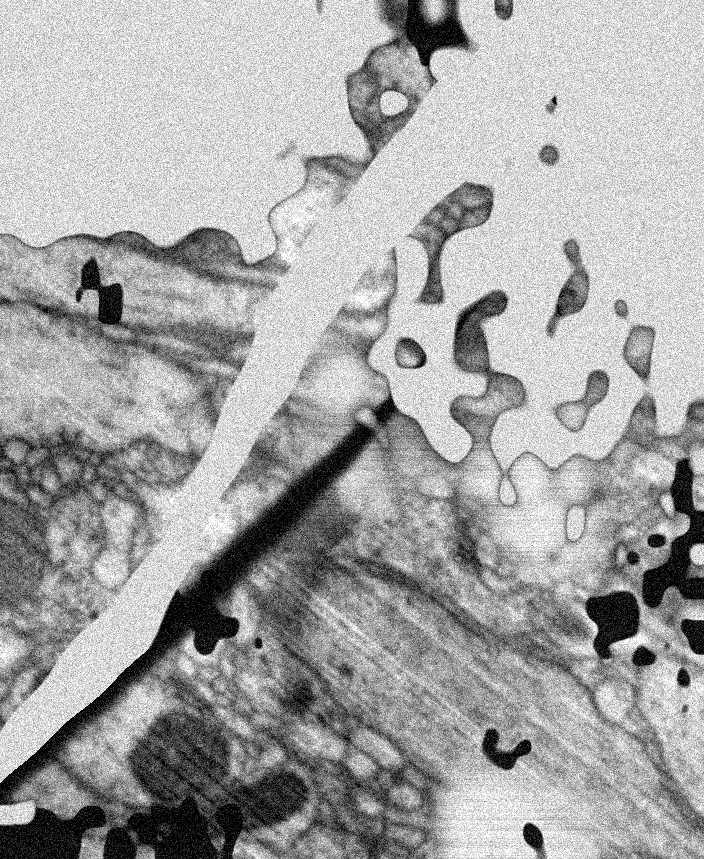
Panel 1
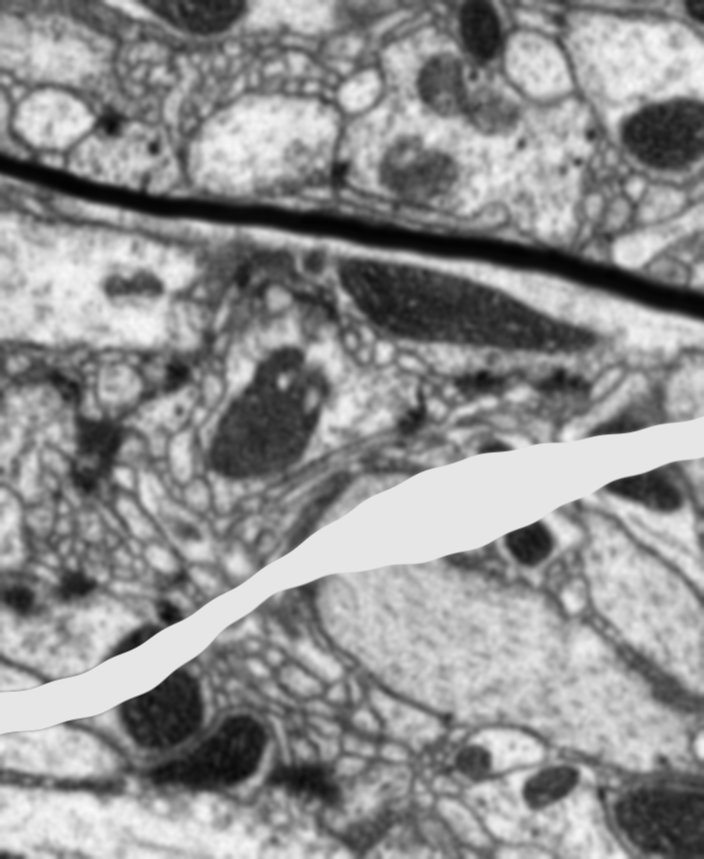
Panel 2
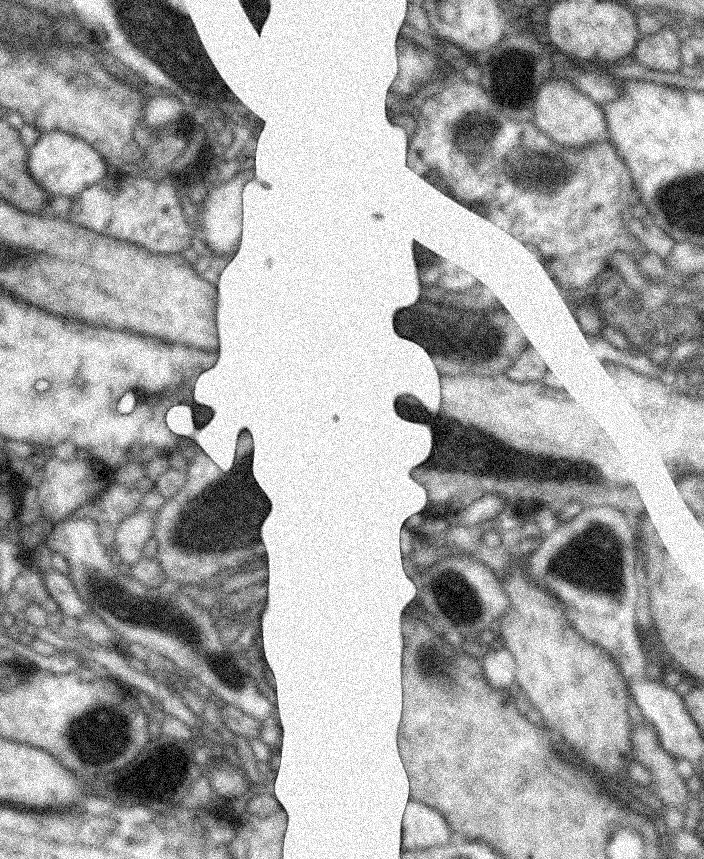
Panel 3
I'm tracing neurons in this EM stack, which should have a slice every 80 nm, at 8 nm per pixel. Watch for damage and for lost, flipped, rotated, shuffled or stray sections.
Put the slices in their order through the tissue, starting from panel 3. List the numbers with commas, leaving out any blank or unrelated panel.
3, 2, 1

